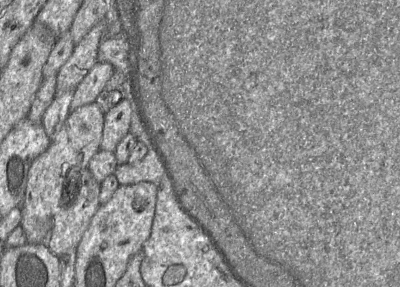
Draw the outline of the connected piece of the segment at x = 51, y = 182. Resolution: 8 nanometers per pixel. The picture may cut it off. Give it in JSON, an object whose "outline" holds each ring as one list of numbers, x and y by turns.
{"outline":[[96,102,72,111,60,132,51,140,48,150,33,161,29,169,25,201,21,207,21,226,28,244,48,246,54,228,54,216,63,209,65,188,67,186,71,190,73,181,81,180,79,174,74,174,68,184,69,172,72,173,72,169,88,168,90,160,101,149,104,120,105,114]]}

